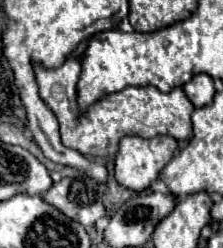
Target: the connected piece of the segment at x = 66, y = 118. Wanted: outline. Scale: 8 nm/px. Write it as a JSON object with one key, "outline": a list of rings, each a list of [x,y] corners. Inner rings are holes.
{"outline":[[[68,58],[58,70],[44,70],[40,66],[34,66],[34,70],[40,88],[40,98],[48,104],[48,108],[60,122],[62,144],[78,150],[84,156],[114,156],[118,152],[118,142],[122,136],[154,138],[166,134],[176,138],[178,142],[186,142],[192,138],[190,116],[194,112],[194,106],[186,98],[182,88],[174,88],[172,92],[164,94],[154,86],[128,86],[120,92],[102,98],[100,102],[92,104],[84,116],[78,116],[76,85],[80,76],[80,60]]]}

